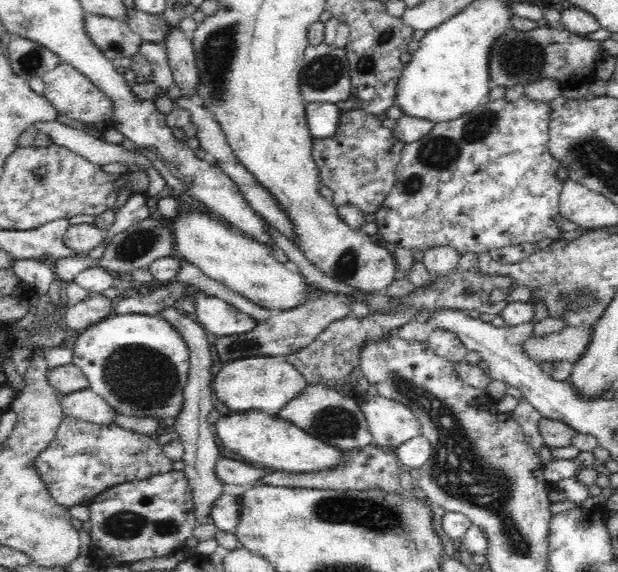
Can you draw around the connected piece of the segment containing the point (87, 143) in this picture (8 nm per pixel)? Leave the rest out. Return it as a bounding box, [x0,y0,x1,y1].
[30,121,168,196]

